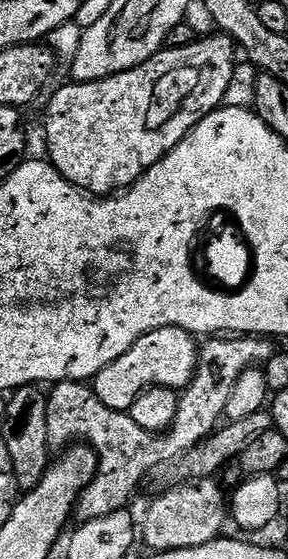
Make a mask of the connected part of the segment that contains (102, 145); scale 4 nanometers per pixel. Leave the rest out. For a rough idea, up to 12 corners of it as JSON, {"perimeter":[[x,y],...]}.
{"perimeter":[[224,34],[69,82],[48,163],[120,194],[223,105]]}

